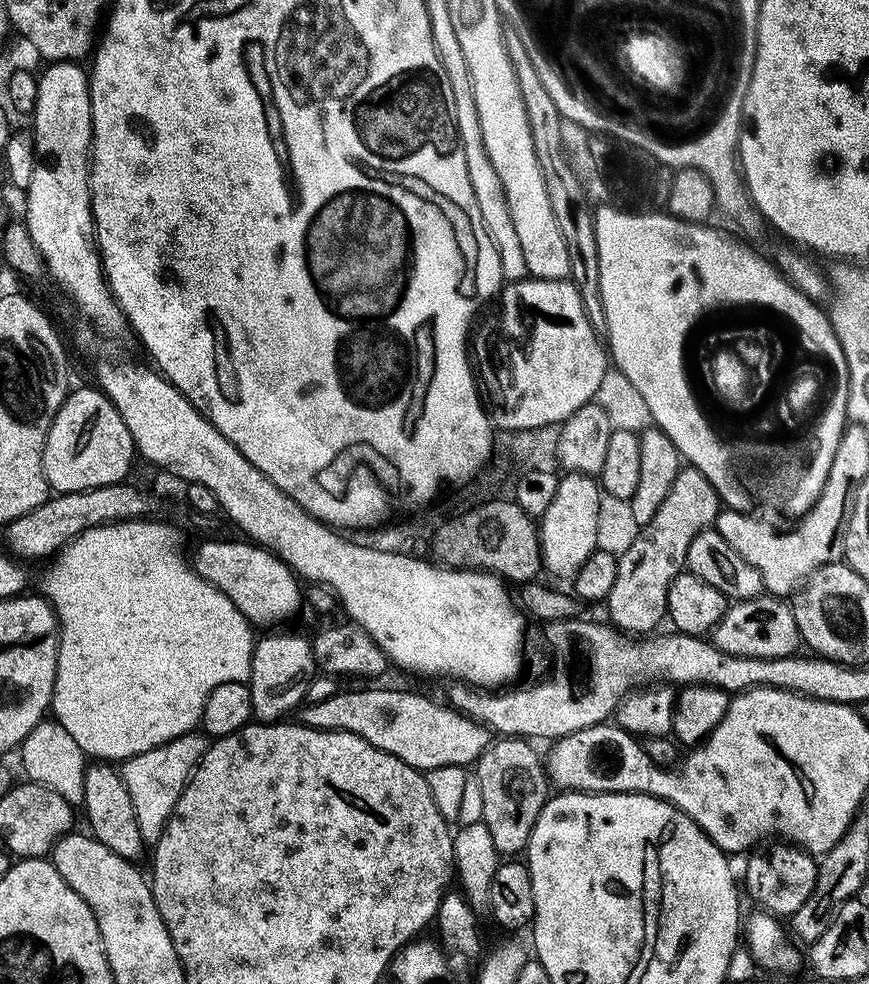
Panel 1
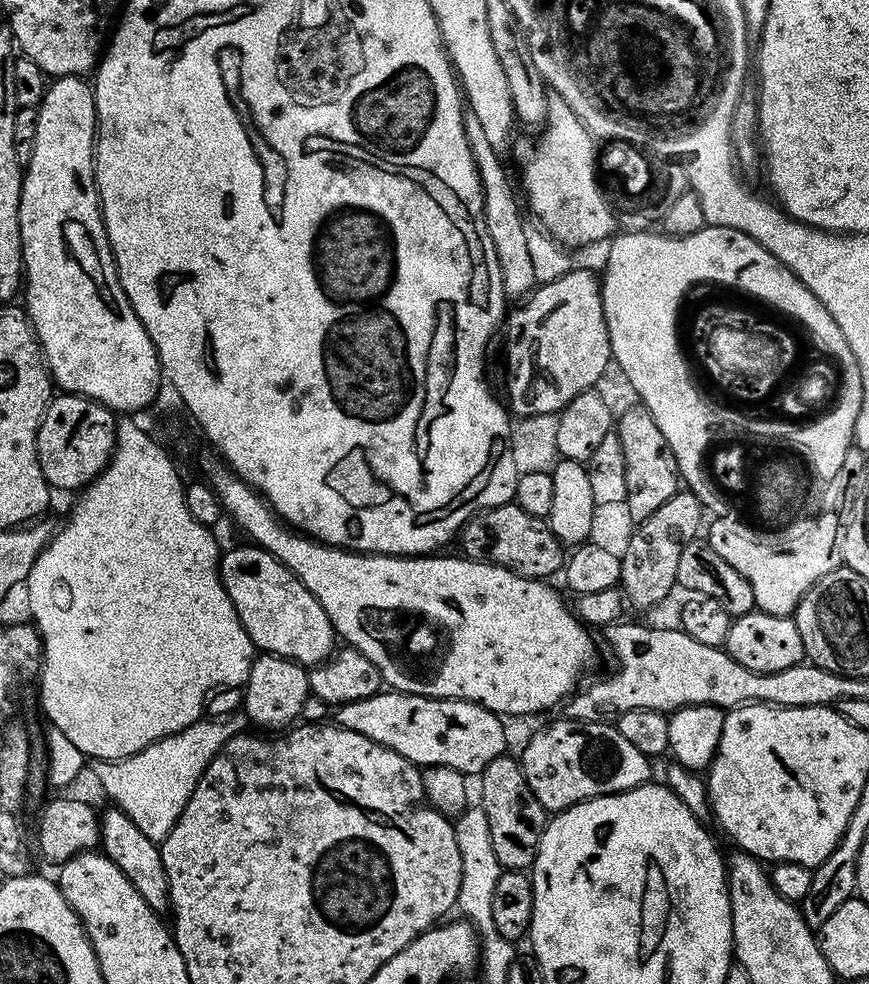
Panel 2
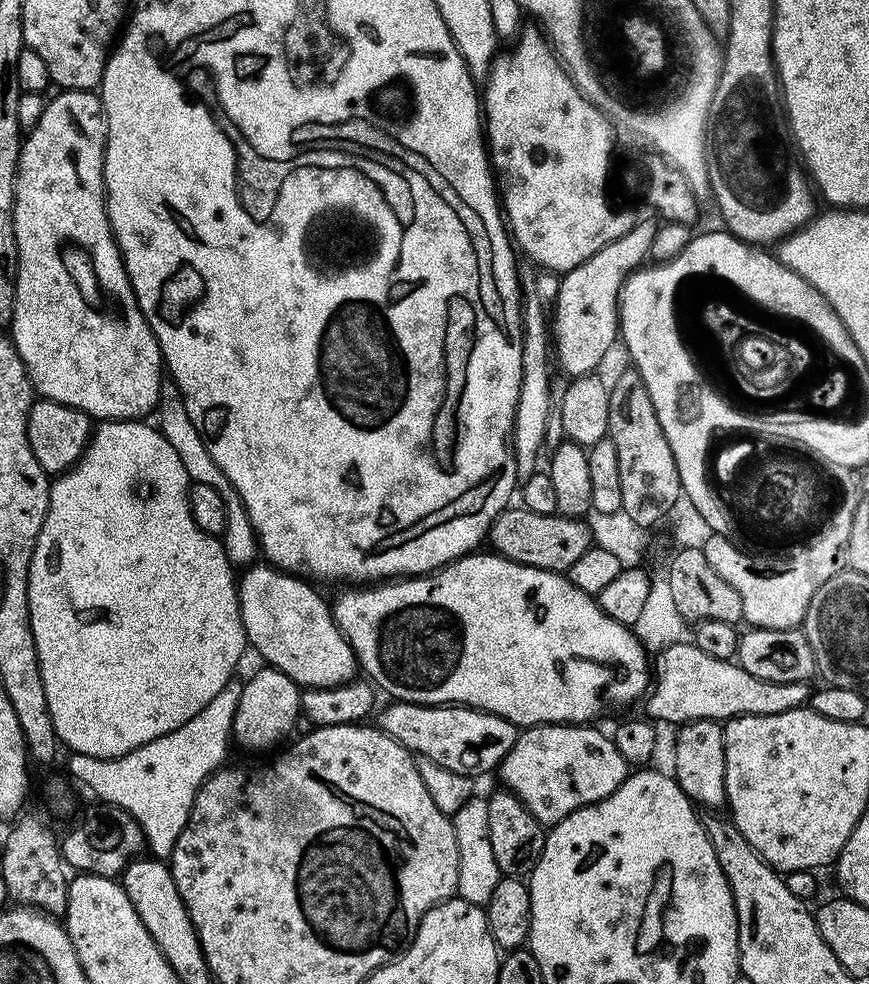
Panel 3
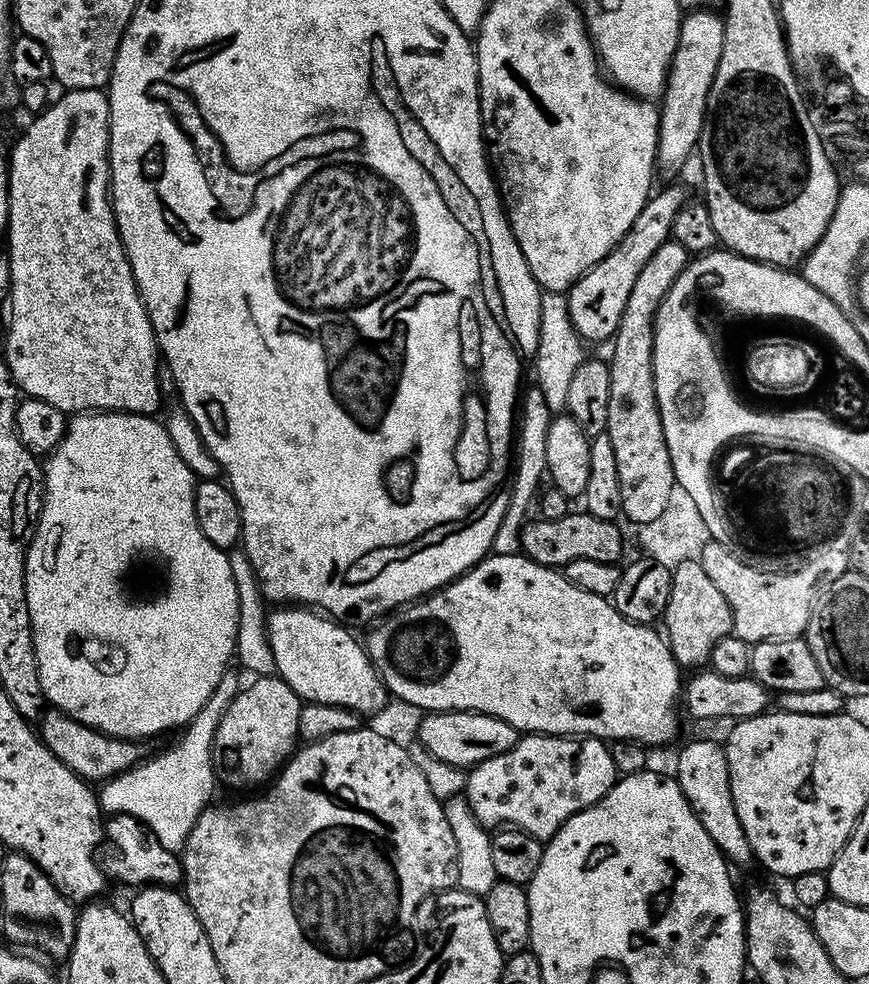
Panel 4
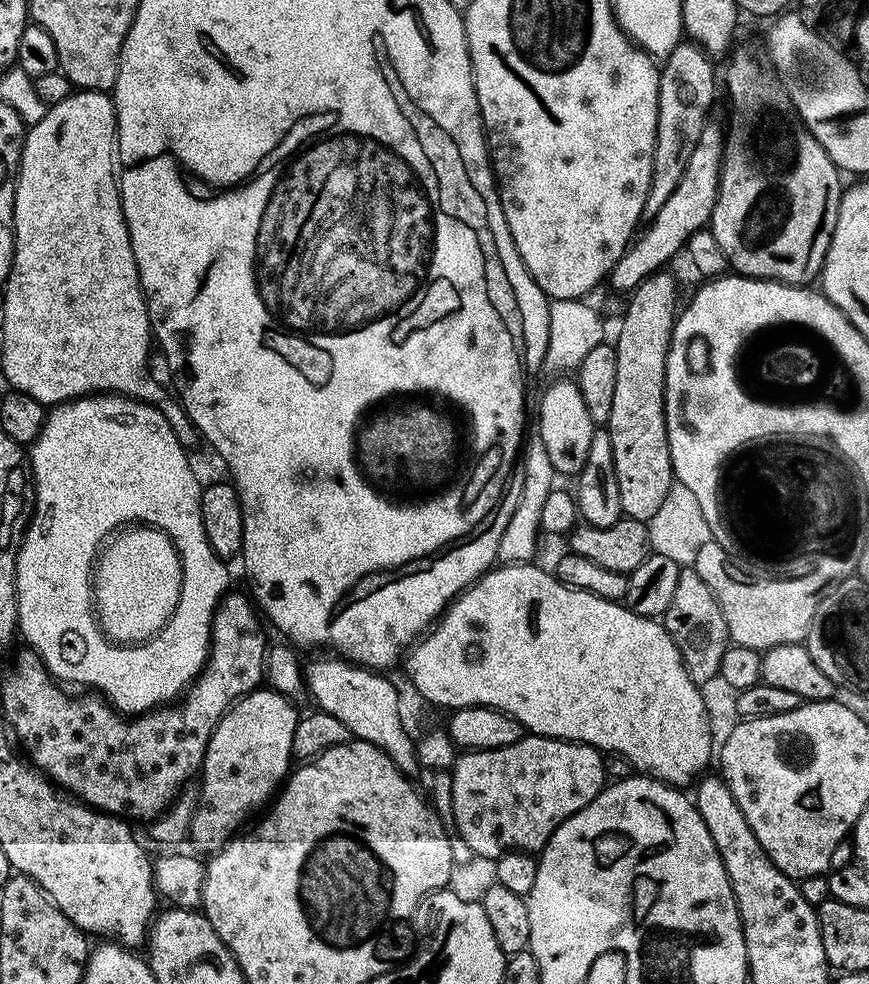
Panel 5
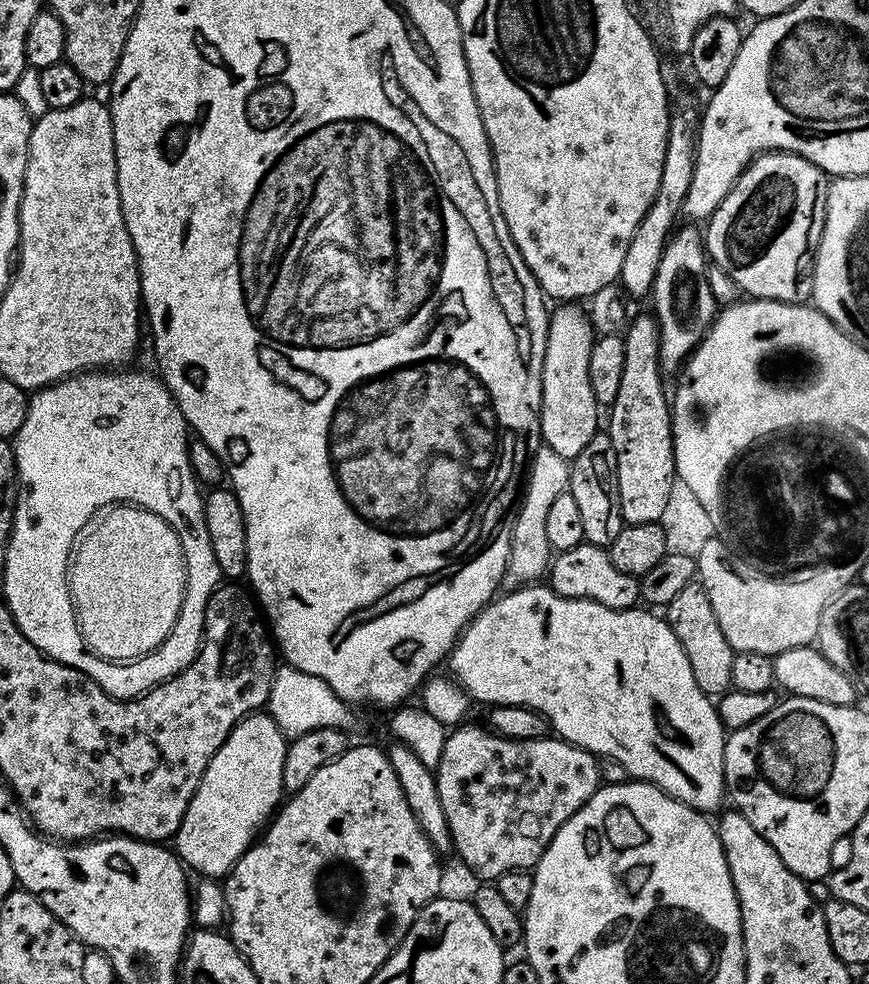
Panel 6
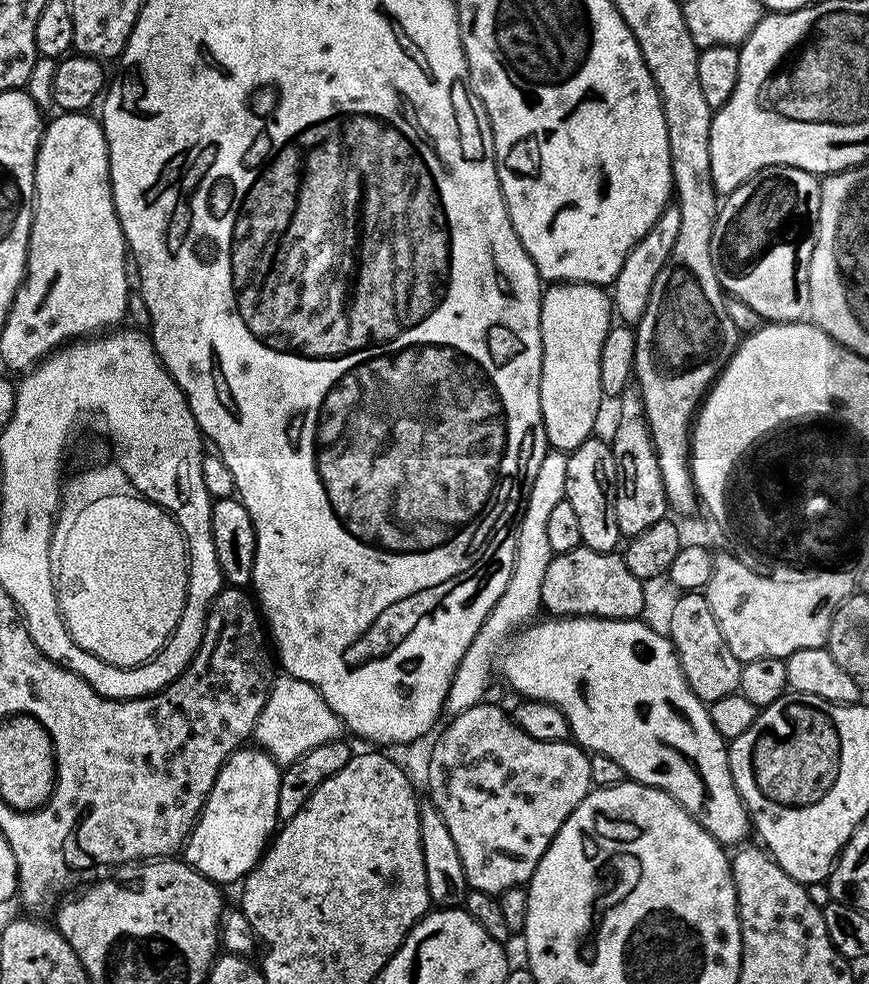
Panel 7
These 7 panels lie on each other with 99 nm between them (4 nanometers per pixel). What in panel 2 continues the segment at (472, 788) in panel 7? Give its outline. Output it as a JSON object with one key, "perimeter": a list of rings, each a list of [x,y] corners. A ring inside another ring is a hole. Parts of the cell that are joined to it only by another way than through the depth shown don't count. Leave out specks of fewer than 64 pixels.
{"perimeter":[[[563,718],[545,726],[528,740],[524,753],[519,753],[520,768],[526,774],[526,782],[538,802],[542,802],[545,812],[555,814],[574,806],[583,800],[593,800],[596,796],[609,796],[615,792],[625,792],[637,788],[639,784],[653,779],[650,757],[642,754],[628,739],[618,734],[615,723],[599,720],[574,720]]]}

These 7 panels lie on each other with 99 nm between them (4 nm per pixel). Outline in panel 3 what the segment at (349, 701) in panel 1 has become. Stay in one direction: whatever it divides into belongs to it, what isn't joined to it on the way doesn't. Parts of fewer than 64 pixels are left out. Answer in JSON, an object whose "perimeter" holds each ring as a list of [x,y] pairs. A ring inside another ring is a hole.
{"perimeter":[[[392,702],[389,705],[378,721],[381,732],[392,736],[409,752],[434,758],[438,766],[446,766],[446,770],[454,770],[463,776],[479,778],[483,772],[495,773],[506,754],[510,754],[518,735],[517,725],[478,708],[403,702]]]}

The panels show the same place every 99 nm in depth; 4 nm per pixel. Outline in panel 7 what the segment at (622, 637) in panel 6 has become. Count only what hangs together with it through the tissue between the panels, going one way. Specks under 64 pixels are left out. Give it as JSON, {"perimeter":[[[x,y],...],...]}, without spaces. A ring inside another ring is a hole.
{"perimeter":[[[562,616],[559,618],[540,618],[527,625],[507,645],[502,656],[502,668],[504,664],[504,680],[516,692],[521,692],[521,697],[529,700],[541,700],[547,704],[553,704],[562,714],[568,723],[568,731],[571,739],[579,744],[581,748],[589,753],[597,752],[606,754],[606,758],[614,758],[618,766],[622,766],[625,777],[629,781],[645,784],[651,788],[662,790],[670,794],[679,804],[684,807],[693,818],[697,820],[713,836],[713,838],[725,846],[740,846],[750,836],[750,817],[748,807],[742,802],[738,790],[734,786],[734,778],[730,774],[730,762],[728,761],[728,744],[724,736],[714,730],[714,722],[710,722],[708,704],[699,700],[685,678],[680,668],[680,658],[676,655],[676,647],[663,631],[655,632],[648,624],[643,624],[643,619],[634,620],[607,620],[597,616]]]}

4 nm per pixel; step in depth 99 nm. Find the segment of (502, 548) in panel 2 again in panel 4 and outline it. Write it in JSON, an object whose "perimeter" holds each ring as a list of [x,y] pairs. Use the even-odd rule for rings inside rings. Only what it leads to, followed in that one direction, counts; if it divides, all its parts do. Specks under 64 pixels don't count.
{"perimeter":[[[586,510],[579,511],[569,511],[568,515],[553,520],[529,519],[520,532],[520,552],[529,560],[549,566],[563,566],[578,558],[620,564],[624,556],[624,536],[620,533],[619,523],[616,520],[594,518]]]}

